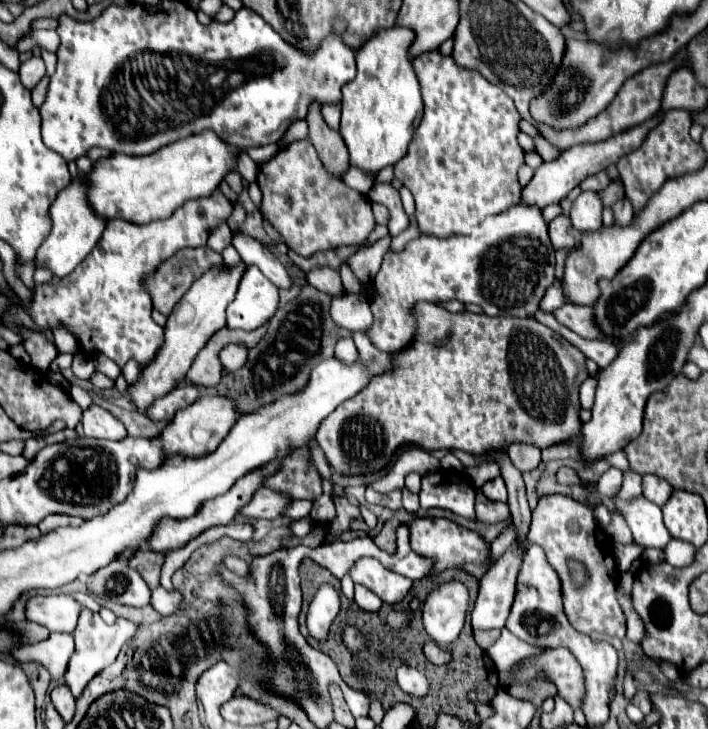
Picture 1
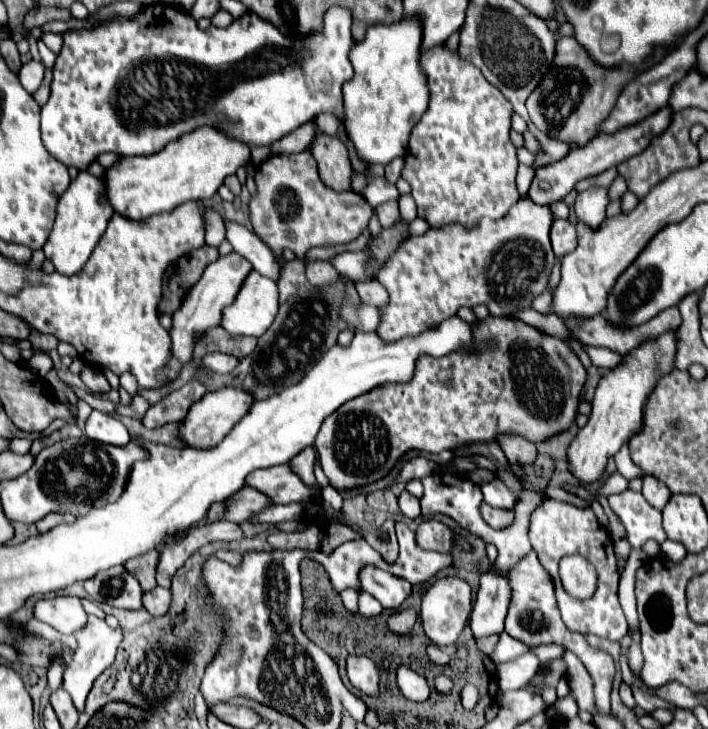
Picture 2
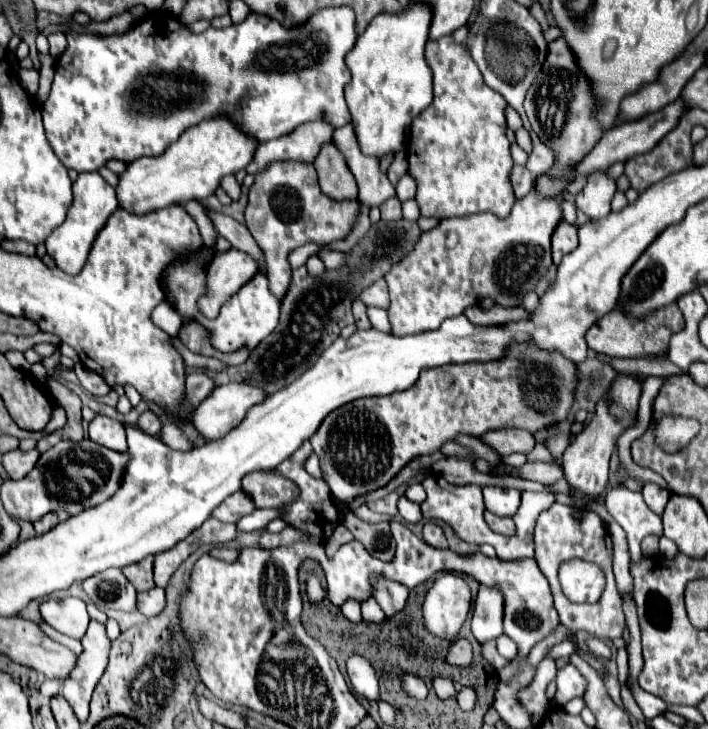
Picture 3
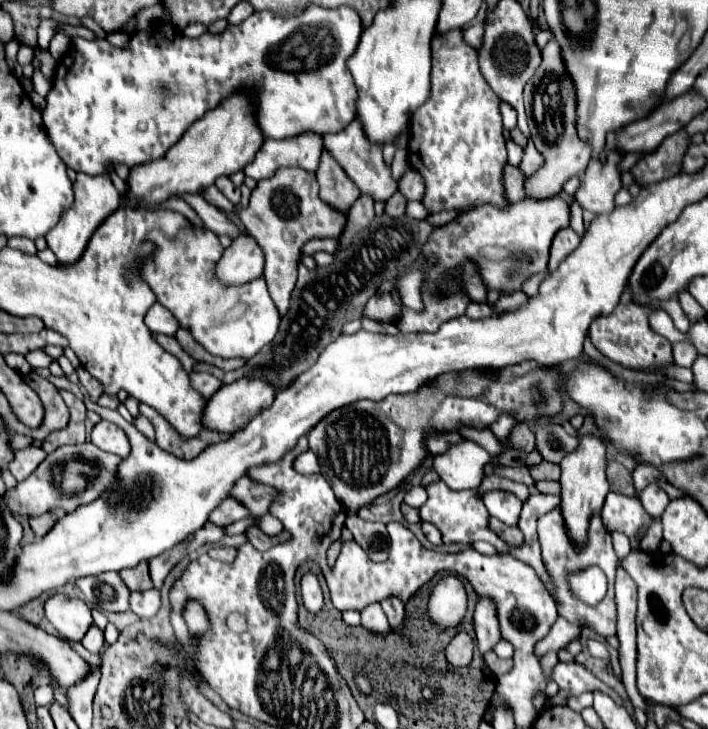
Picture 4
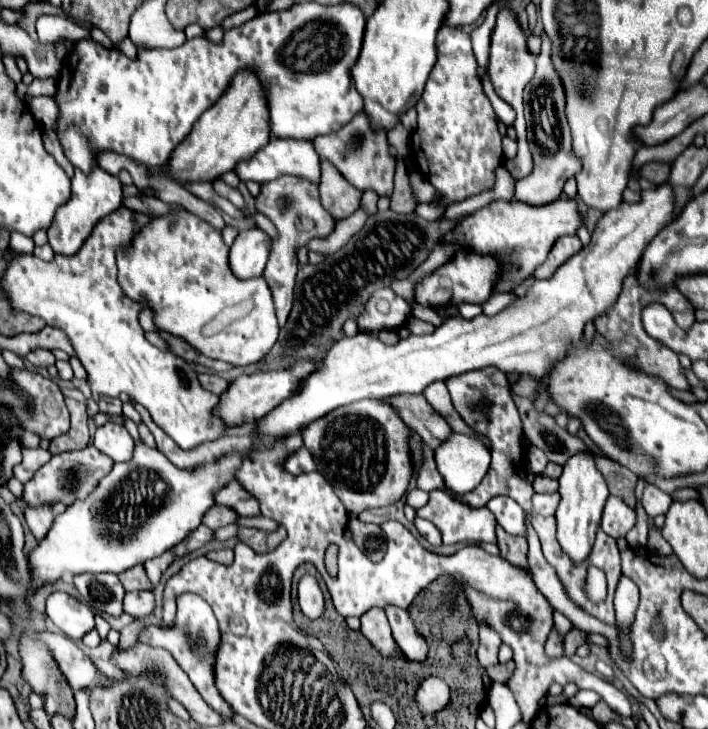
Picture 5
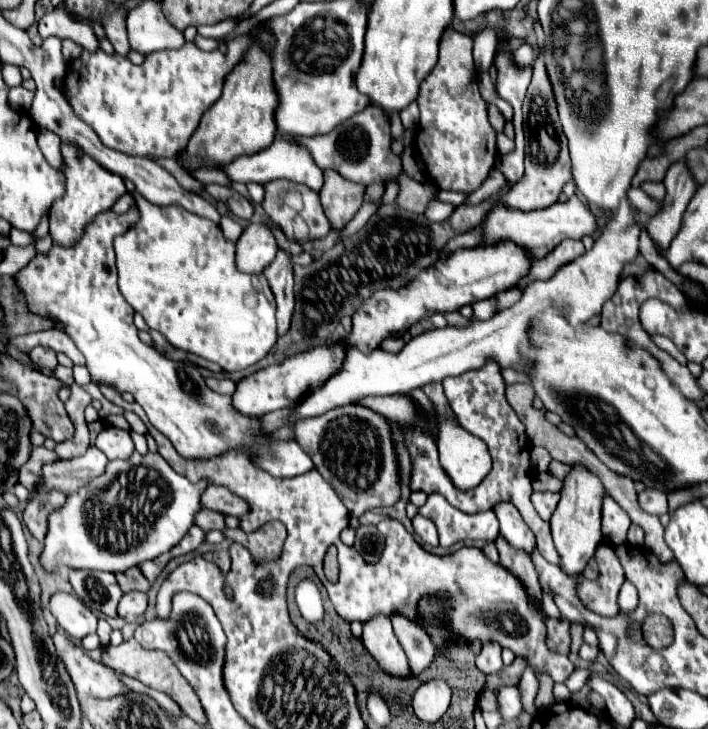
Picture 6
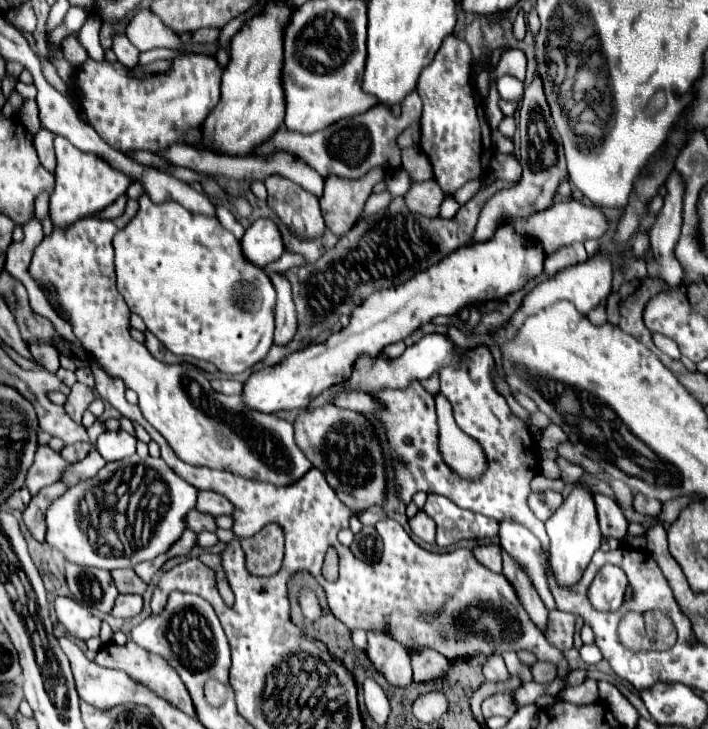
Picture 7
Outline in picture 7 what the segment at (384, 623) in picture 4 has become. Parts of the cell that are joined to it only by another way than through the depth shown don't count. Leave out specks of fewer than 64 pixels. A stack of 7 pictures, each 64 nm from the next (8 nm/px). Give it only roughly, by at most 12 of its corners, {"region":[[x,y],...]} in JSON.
{"region":[[368,630],[366,654],[392,684],[412,682],[408,650],[386,630]]}

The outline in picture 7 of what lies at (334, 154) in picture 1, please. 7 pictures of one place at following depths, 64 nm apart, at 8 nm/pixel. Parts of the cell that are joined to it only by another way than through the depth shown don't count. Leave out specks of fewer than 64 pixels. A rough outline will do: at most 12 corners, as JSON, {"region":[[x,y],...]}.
{"region":[[380,168],[364,180],[326,178],[320,206],[326,226],[344,236],[362,214]]}

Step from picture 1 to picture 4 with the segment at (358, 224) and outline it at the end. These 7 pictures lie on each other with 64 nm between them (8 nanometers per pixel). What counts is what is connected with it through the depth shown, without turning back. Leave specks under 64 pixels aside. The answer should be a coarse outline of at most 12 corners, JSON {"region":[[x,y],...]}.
{"region":[[278,168],[240,212],[282,316],[300,248],[338,238],[346,212],[316,176]]}

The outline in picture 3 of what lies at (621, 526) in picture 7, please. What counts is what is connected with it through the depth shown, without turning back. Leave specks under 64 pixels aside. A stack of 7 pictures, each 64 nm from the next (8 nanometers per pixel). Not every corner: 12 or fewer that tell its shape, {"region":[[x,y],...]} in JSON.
{"region":[[608,488],[606,508],[626,532],[630,562],[640,542],[662,536],[662,518],[640,492]]}

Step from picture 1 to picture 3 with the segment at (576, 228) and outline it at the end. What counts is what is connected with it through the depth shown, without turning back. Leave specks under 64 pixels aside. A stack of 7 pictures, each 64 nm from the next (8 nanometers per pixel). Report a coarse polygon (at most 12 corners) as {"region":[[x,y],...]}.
{"region":[[606,172],[588,176],[576,208],[590,220],[610,214],[616,182]]}

